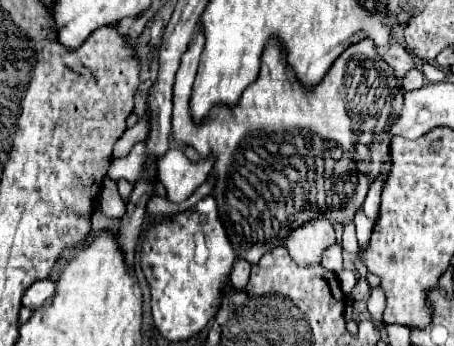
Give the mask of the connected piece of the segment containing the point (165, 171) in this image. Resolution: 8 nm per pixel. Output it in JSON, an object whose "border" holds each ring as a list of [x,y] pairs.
{"border":[[[179,148],[167,150],[161,156],[161,160],[157,160],[157,176],[167,190],[167,200],[171,202],[187,200],[207,180],[213,164],[215,156],[209,156],[193,164],[183,154],[183,150]]]}

